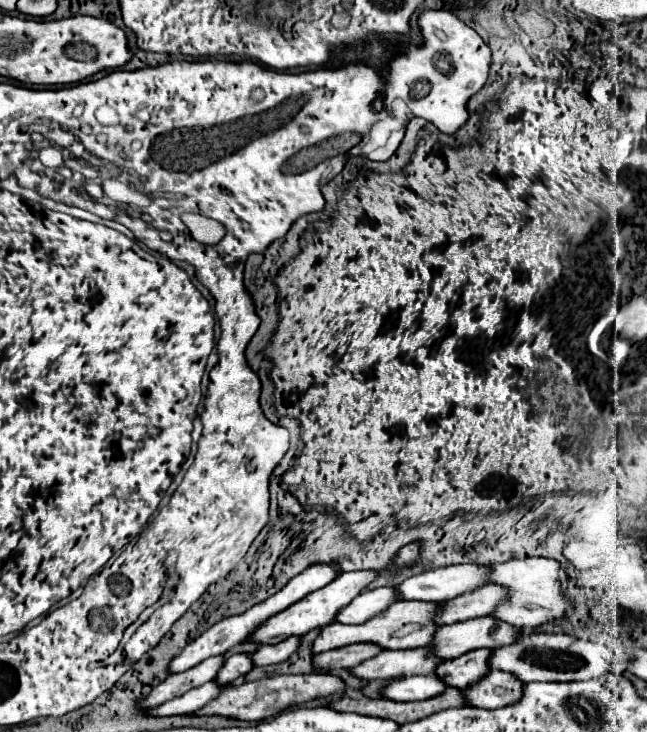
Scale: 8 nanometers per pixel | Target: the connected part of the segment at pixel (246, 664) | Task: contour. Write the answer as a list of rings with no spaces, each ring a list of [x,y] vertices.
[[[234,654],[234,656],[230,656],[226,662],[224,662],[224,666],[222,666],[222,670],[218,670],[218,674],[216,674],[216,682],[222,682],[222,686],[228,686],[228,684],[232,684],[236,678],[240,678],[240,676],[244,676],[246,672],[250,672],[252,670],[252,662],[250,662],[250,654]]]

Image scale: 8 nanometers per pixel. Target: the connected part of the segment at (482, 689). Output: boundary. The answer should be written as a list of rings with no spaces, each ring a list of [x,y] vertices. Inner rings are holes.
[[[490,672],[486,678],[480,678],[476,686],[466,688],[466,702],[472,708],[502,708],[522,698],[522,682],[512,674]]]

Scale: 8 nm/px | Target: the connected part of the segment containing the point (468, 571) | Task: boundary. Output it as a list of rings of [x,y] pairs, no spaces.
[[[458,564],[434,568],[424,574],[406,578],[398,584],[398,594],[402,600],[420,600],[420,602],[442,602],[456,598],[464,592],[472,592],[488,584],[486,566],[476,564]]]

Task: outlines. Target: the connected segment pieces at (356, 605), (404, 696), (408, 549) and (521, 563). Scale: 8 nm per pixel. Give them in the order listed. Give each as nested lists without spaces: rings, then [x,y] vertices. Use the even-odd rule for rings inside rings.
[[[376,588],[370,592],[362,592],[358,598],[350,602],[350,606],[344,606],[338,612],[338,618],[334,620],[338,620],[340,624],[362,624],[372,616],[380,614],[382,610],[386,610],[394,602],[396,602],[394,588]]]
[[[408,676],[400,680],[390,680],[380,694],[388,700],[396,702],[412,702],[412,700],[428,700],[446,690],[446,684],[436,676]]]
[[[418,542],[408,544],[408,546],[404,546],[404,548],[398,552],[398,556],[396,556],[394,562],[396,562],[398,566],[410,566],[410,564],[416,562],[416,558],[418,558],[418,550],[420,550]]]
[[[520,558],[520,560],[510,560],[502,564],[490,564],[490,584],[500,584],[510,590],[510,598],[494,610],[492,618],[498,618],[500,622],[506,622],[516,628],[536,628],[540,624],[546,624],[550,620],[560,618],[566,612],[568,598],[562,596],[562,582],[560,582],[560,564],[556,560],[546,560],[546,558]]]

